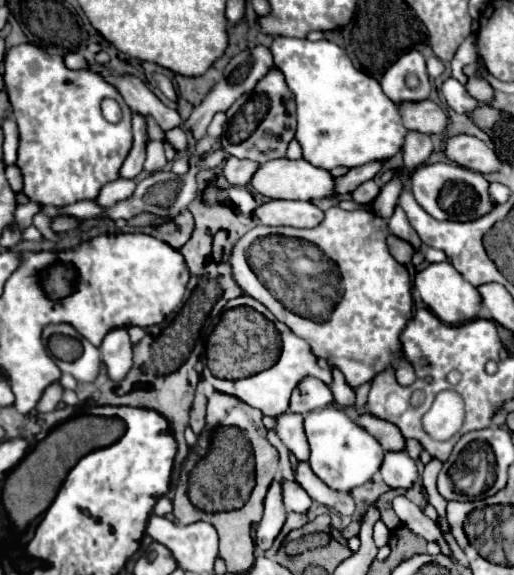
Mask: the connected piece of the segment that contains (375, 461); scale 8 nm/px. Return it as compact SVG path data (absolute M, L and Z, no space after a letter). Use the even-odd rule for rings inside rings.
M321 408L305 414L305 434L311 446L309 466L311 470L335 492L351 492L357 486L363 486L373 478L383 462L381 444L357 426L345 410Z

